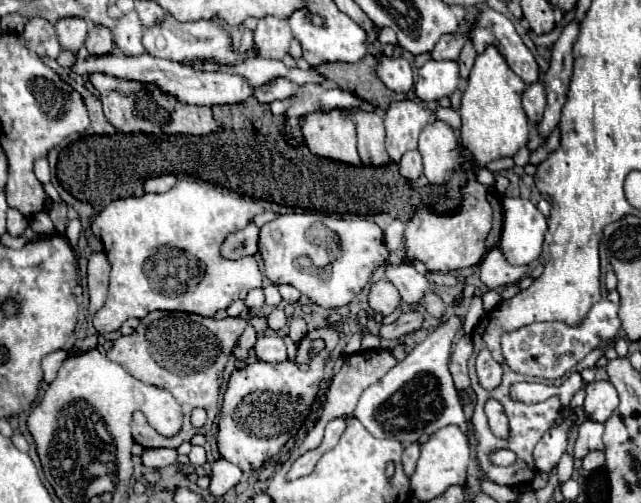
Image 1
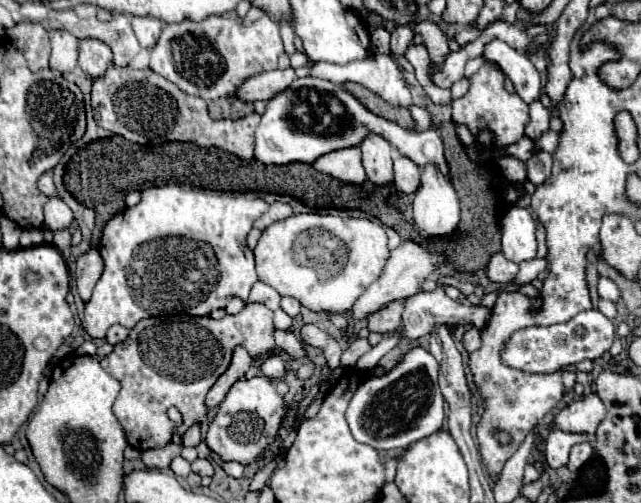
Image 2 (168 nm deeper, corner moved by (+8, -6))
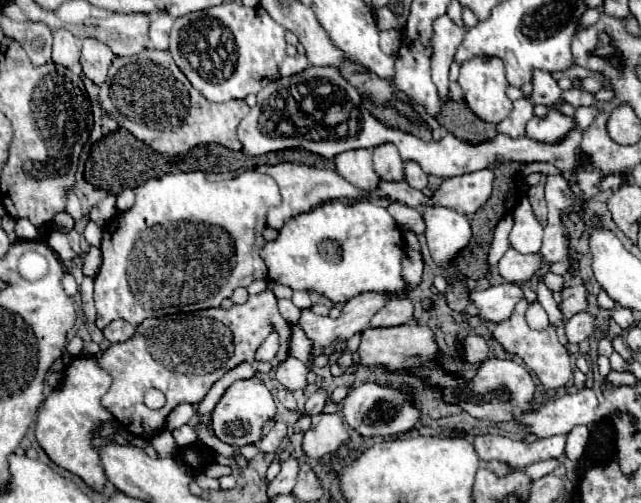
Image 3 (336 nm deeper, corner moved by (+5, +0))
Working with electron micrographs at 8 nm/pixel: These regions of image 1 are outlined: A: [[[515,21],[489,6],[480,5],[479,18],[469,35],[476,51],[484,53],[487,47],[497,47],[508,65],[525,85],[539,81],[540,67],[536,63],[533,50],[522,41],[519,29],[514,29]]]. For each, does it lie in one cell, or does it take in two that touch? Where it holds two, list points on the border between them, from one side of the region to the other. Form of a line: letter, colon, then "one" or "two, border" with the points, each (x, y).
A: one

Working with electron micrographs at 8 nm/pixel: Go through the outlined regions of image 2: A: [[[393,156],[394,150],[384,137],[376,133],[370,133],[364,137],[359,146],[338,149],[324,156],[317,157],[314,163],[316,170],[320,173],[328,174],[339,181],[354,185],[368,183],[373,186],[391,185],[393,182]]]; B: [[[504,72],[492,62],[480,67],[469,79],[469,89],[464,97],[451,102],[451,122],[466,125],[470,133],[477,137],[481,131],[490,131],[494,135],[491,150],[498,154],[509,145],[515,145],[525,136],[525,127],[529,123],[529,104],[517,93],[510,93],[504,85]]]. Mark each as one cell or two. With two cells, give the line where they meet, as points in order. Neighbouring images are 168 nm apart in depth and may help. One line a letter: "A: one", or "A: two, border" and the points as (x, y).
A: two, border (359, 146), (360, 163), (364, 169), (367, 182)
B: one

